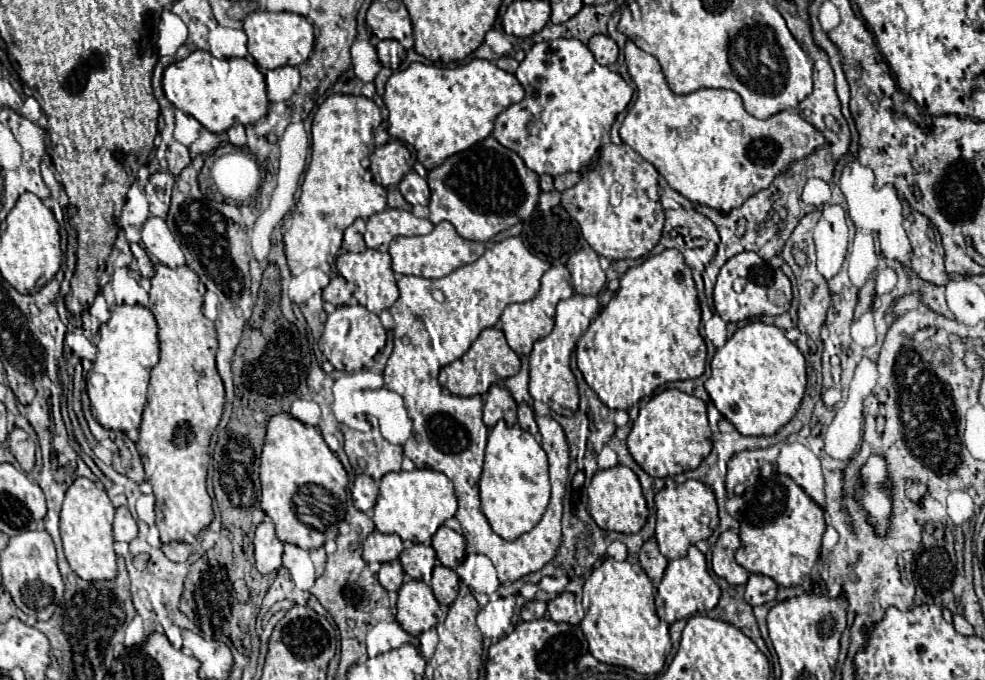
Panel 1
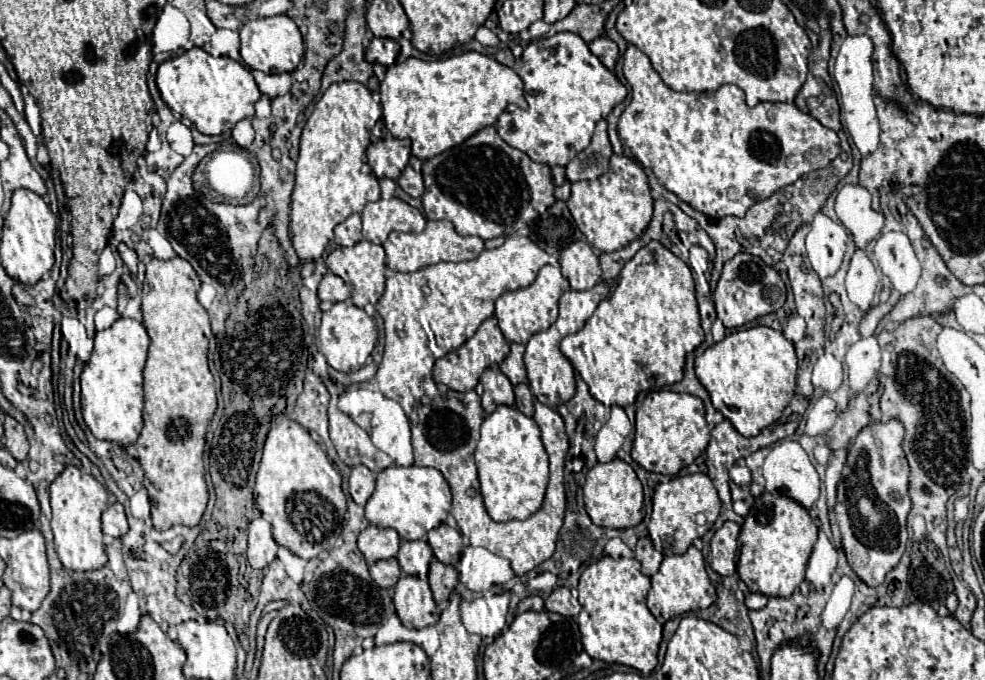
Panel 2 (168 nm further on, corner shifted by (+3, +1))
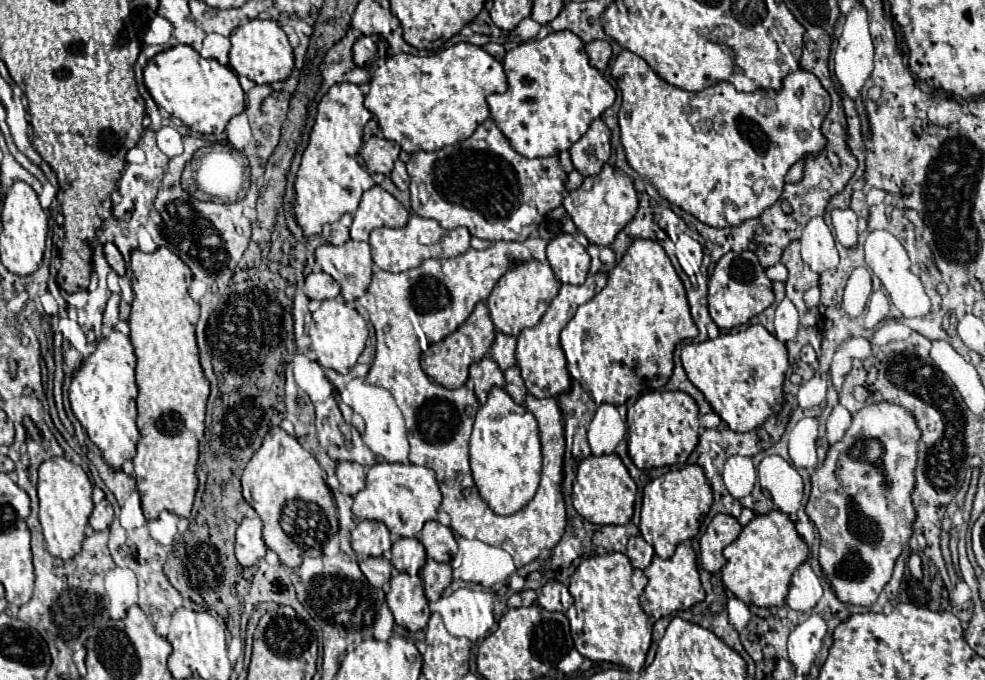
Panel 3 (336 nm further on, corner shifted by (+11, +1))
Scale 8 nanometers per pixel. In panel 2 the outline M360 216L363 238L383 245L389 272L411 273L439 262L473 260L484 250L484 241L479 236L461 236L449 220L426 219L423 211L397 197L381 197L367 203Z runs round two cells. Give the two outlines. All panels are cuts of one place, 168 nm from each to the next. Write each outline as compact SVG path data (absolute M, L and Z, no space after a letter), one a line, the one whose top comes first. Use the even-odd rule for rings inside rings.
M397 197L367 203L360 216L363 238L377 245L383 245L390 232L418 233L427 225L423 211Z
M429 220L424 230L413 232L390 232L383 242L385 265L389 272L411 273L439 262L463 262L473 260L484 250L484 241L479 236L461 236L449 220Z

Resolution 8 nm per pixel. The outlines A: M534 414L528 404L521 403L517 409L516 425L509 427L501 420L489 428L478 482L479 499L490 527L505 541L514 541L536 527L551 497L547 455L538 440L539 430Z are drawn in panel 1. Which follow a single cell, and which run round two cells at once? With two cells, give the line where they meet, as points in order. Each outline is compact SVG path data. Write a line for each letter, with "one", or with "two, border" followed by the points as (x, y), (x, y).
A: two, border (517, 423), (522, 429), (537, 437)

